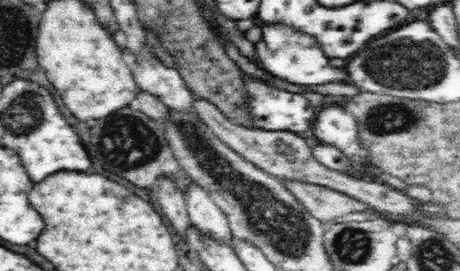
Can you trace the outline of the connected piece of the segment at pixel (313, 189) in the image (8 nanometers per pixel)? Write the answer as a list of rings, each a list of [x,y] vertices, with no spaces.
[[[287,179],[281,181],[315,218],[328,224],[339,222],[337,218],[343,218],[351,212],[372,211],[364,202],[338,190],[306,182]]]

